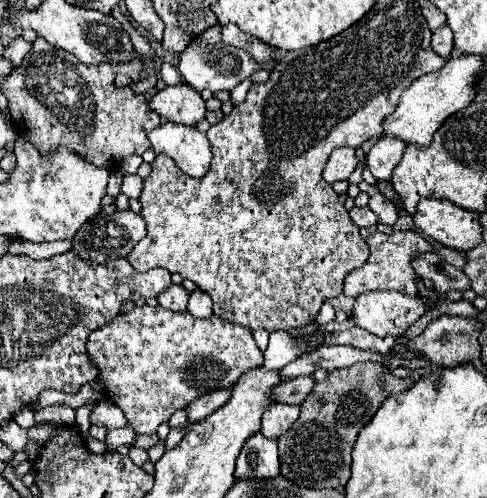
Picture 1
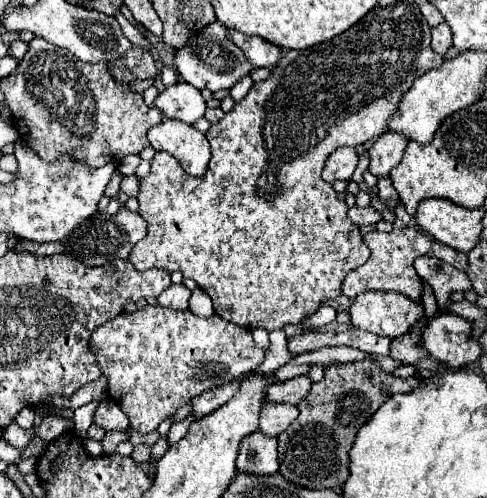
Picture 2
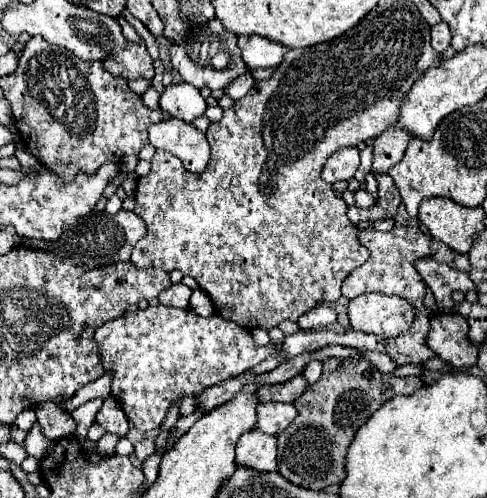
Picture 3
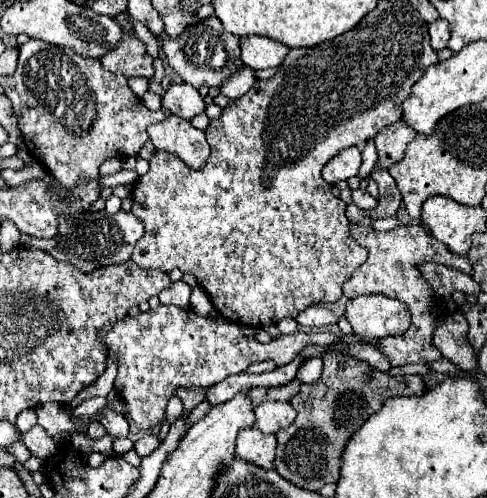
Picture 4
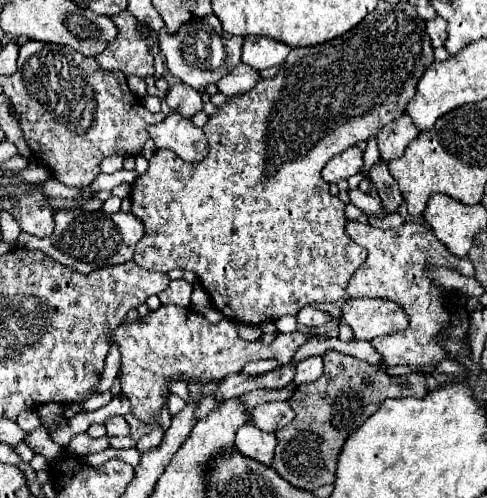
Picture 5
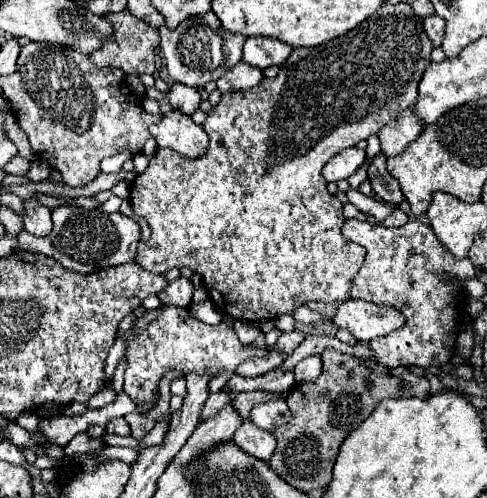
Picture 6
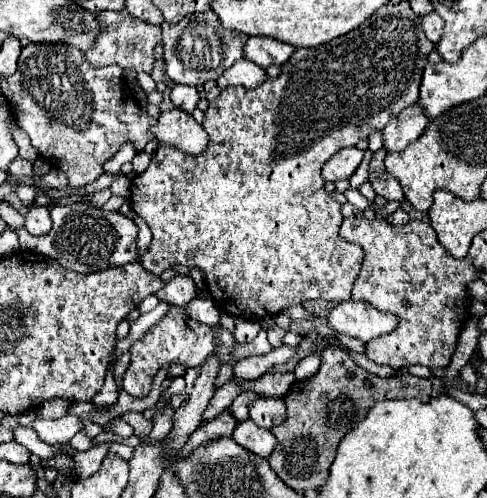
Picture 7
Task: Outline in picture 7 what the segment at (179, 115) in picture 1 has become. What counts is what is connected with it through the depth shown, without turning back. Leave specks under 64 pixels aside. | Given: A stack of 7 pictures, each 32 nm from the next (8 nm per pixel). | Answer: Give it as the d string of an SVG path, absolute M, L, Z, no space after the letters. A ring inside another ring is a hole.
M174 86L170 98L172 98L172 104L182 108L184 112L192 112L200 100L198 90L194 86Z

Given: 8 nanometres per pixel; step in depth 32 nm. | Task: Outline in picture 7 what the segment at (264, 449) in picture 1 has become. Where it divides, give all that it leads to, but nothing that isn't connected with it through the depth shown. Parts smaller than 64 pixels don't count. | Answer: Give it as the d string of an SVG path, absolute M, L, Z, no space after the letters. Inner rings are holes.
M244 420L236 426L236 430L232 432L232 438L244 446L246 450L262 456L262 458L268 458L270 452L274 450L276 446L276 438L274 434L268 430L268 428L260 428L256 426L252 420Z

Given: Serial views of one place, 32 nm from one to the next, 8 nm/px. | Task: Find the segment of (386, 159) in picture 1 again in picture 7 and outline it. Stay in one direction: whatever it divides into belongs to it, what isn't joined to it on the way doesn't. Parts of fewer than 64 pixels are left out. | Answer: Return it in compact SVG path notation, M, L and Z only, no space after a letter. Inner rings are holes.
M420 102L412 104L412 108L406 108L396 120L390 120L390 124L384 126L384 148L388 152L402 152L410 142L422 136L428 122L430 118L424 108L420 108Z

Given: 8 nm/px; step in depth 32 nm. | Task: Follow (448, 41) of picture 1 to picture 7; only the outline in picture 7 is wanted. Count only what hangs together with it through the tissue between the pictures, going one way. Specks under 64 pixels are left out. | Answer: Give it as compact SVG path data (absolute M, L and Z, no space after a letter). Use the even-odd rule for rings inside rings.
M430 12L430 14L424 14L420 16L422 18L422 28L424 28L424 34L436 44L442 36L442 26L444 26L444 20L436 14L436 12Z

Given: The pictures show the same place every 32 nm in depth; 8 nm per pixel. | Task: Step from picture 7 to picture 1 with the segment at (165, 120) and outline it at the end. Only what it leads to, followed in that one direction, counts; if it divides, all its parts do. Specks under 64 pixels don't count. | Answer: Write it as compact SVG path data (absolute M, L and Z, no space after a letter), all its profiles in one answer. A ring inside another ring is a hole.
M162 122L148 134L148 140L156 152L174 158L178 168L188 176L202 178L210 168L210 142L206 134L198 132L194 126Z

